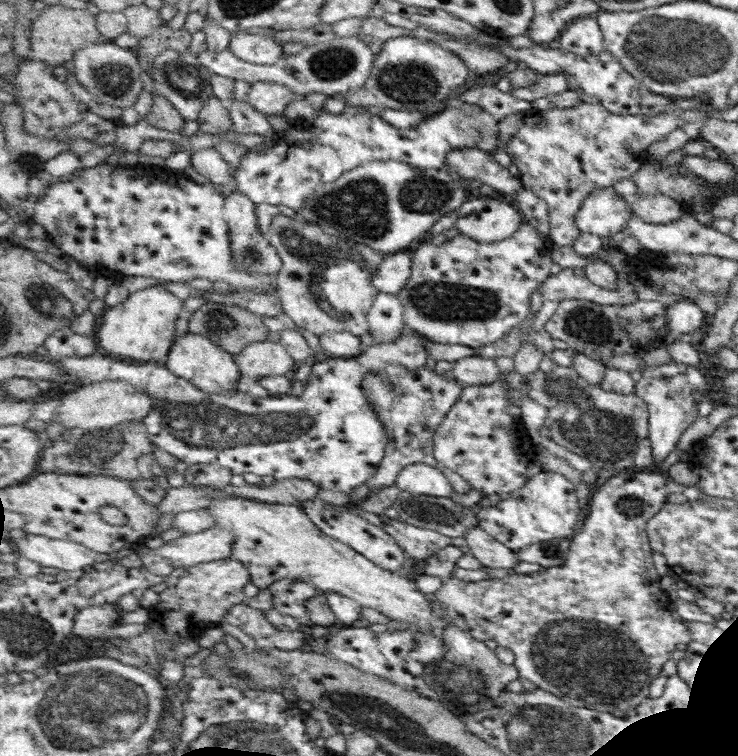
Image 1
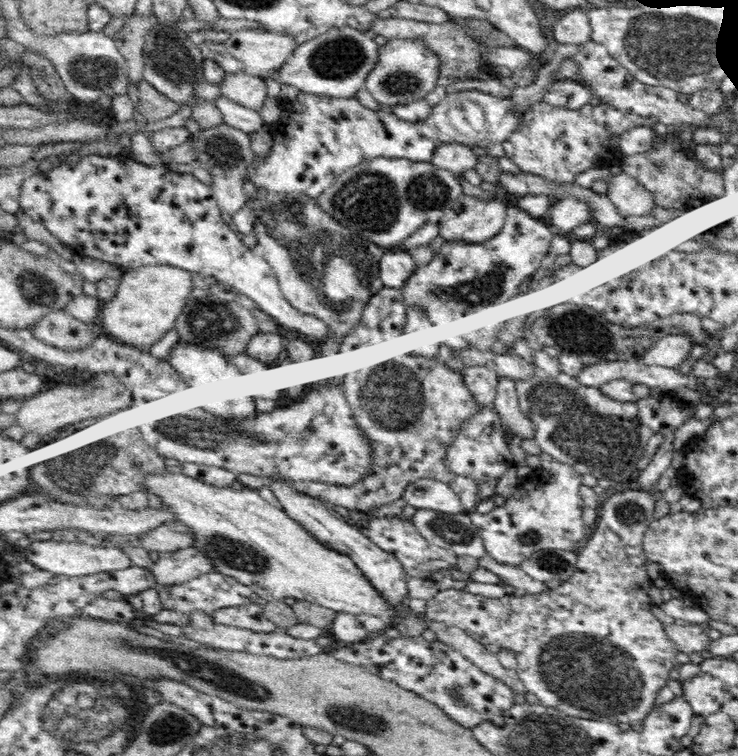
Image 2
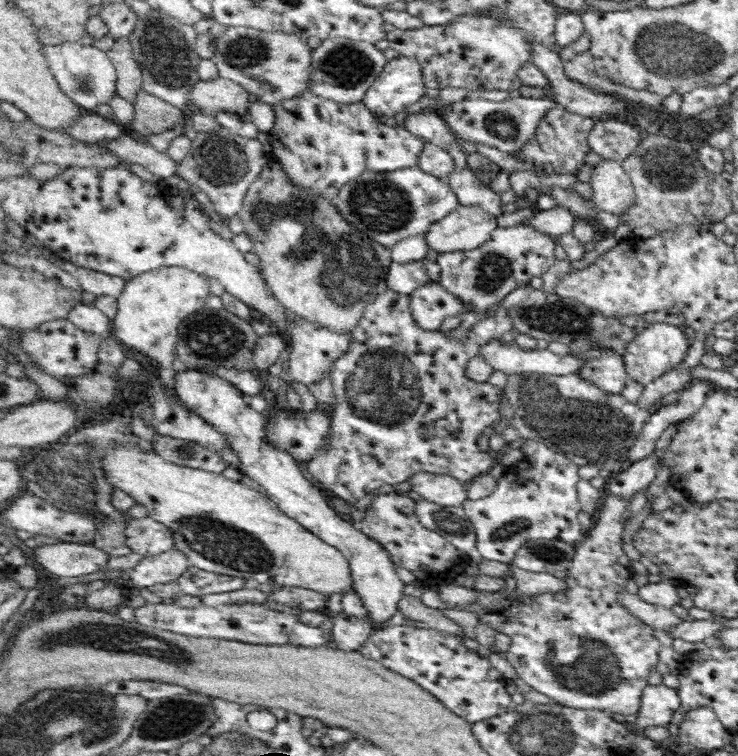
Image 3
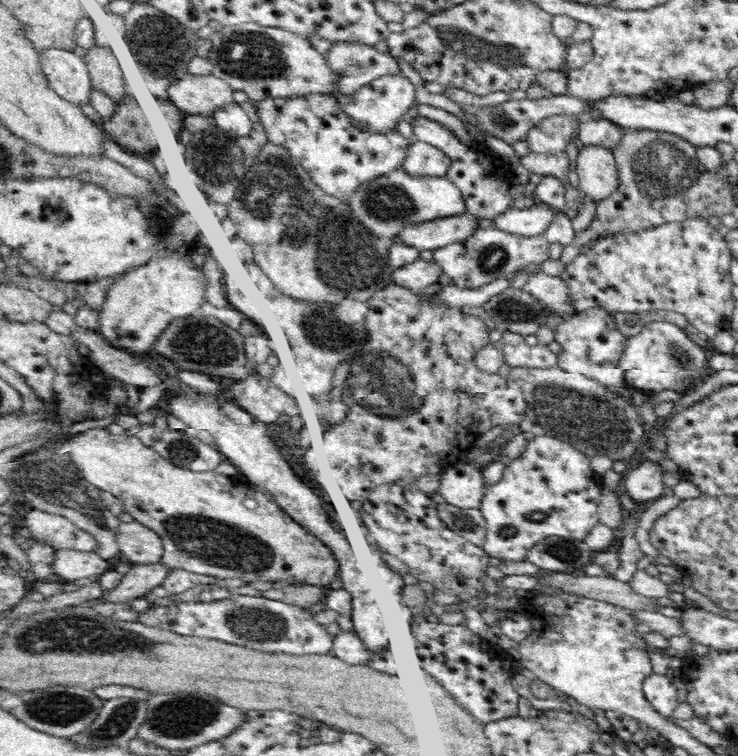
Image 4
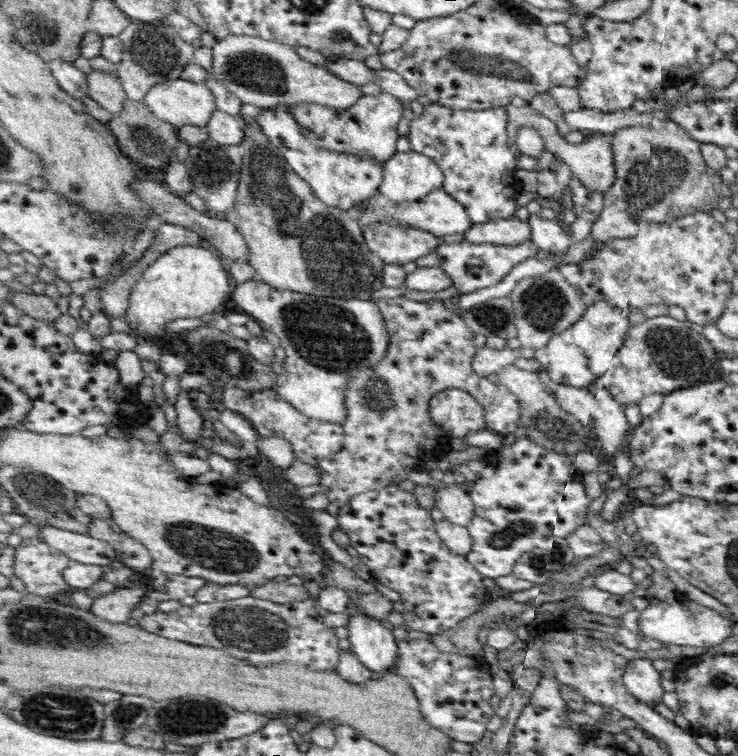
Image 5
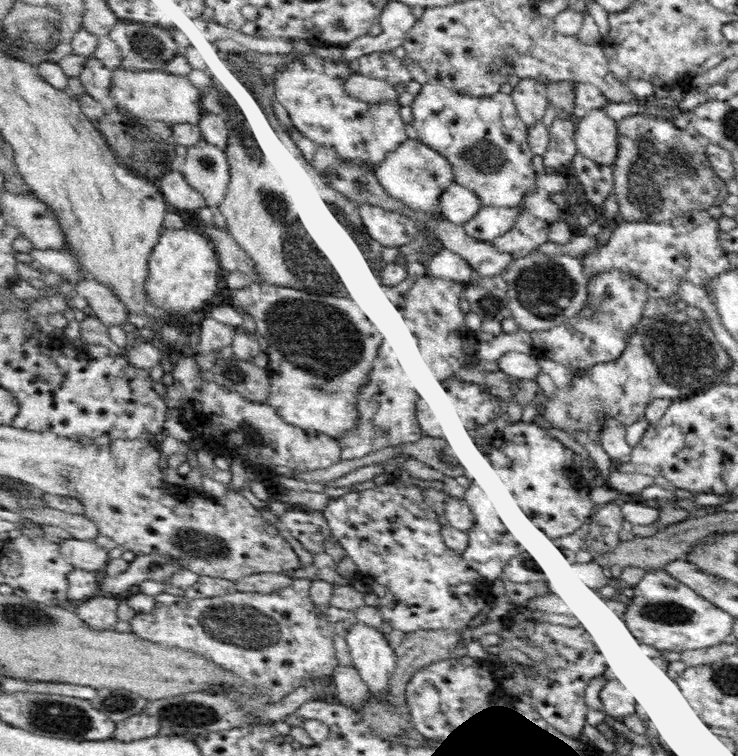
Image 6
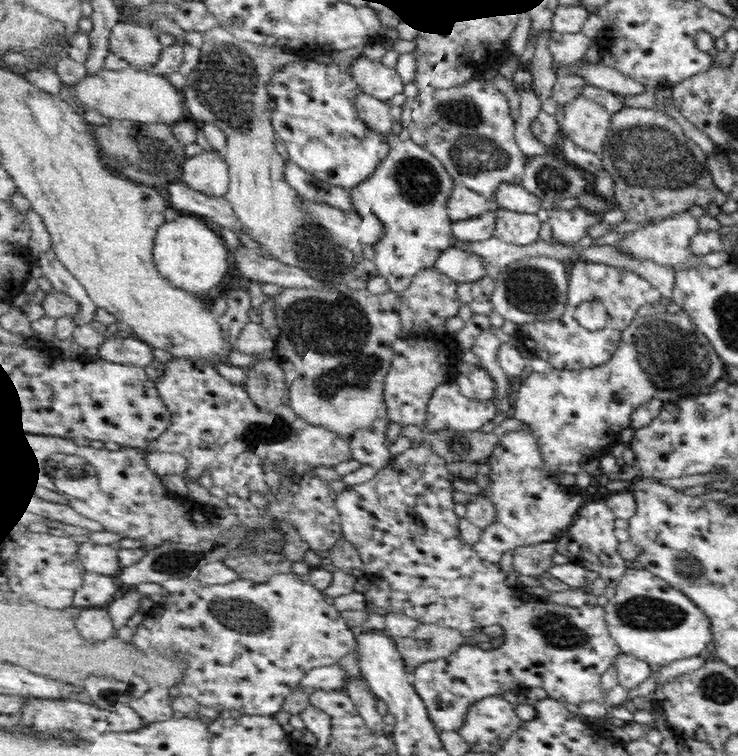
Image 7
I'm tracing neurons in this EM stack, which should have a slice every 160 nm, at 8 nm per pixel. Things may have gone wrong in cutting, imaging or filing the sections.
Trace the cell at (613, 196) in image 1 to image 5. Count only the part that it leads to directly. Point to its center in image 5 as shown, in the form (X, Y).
(516, 230)

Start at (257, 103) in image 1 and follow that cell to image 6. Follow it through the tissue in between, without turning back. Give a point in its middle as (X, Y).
(156, 95)

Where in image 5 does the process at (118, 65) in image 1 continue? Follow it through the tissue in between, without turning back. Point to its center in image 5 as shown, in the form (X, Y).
(76, 81)

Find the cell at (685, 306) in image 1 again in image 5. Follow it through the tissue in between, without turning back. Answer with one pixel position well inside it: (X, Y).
(665, 355)

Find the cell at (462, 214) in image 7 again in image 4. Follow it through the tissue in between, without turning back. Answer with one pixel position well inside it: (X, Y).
(387, 204)

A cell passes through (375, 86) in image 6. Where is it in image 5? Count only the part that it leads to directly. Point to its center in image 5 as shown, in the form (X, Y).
(263, 73)

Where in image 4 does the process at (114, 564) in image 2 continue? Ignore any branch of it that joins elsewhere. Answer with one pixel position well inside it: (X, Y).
(70, 565)

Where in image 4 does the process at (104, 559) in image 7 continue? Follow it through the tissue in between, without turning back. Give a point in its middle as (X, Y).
(60, 531)

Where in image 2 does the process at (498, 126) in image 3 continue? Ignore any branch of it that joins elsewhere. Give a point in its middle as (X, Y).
(319, 138)

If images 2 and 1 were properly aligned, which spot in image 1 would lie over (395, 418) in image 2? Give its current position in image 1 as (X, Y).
(391, 407)

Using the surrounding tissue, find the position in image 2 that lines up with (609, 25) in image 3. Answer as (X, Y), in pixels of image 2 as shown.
(607, 20)

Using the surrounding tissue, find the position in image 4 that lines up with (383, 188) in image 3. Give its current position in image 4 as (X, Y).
(385, 185)

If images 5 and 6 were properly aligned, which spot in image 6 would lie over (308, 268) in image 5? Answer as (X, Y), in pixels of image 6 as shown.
(296, 270)

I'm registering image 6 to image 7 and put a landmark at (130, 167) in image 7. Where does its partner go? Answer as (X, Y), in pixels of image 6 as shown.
(128, 165)

